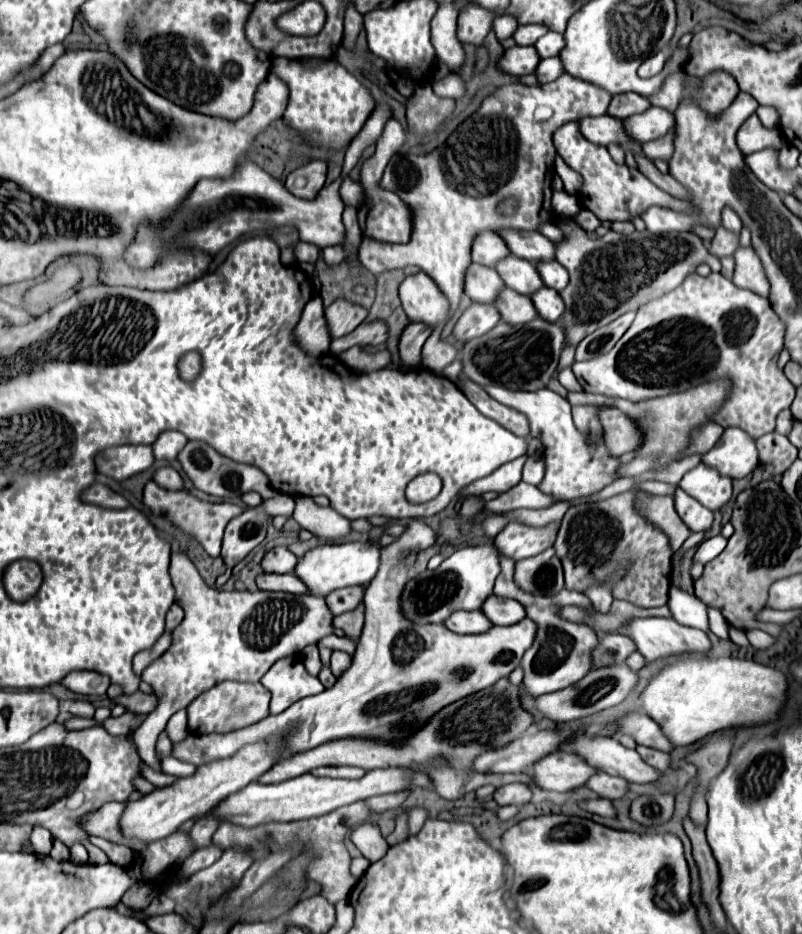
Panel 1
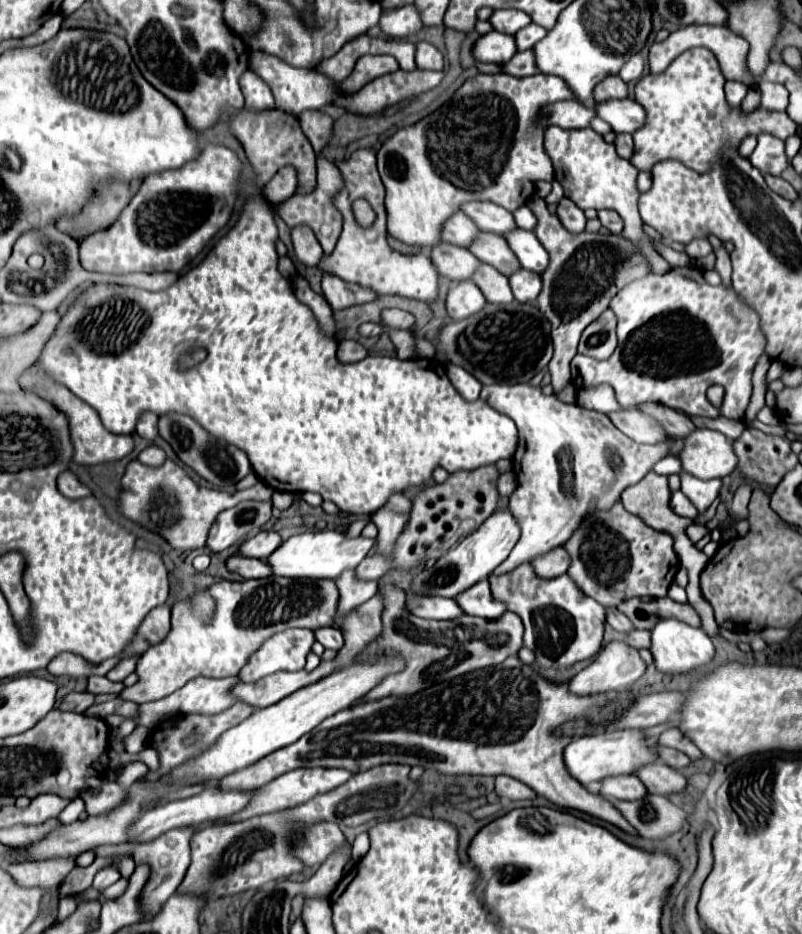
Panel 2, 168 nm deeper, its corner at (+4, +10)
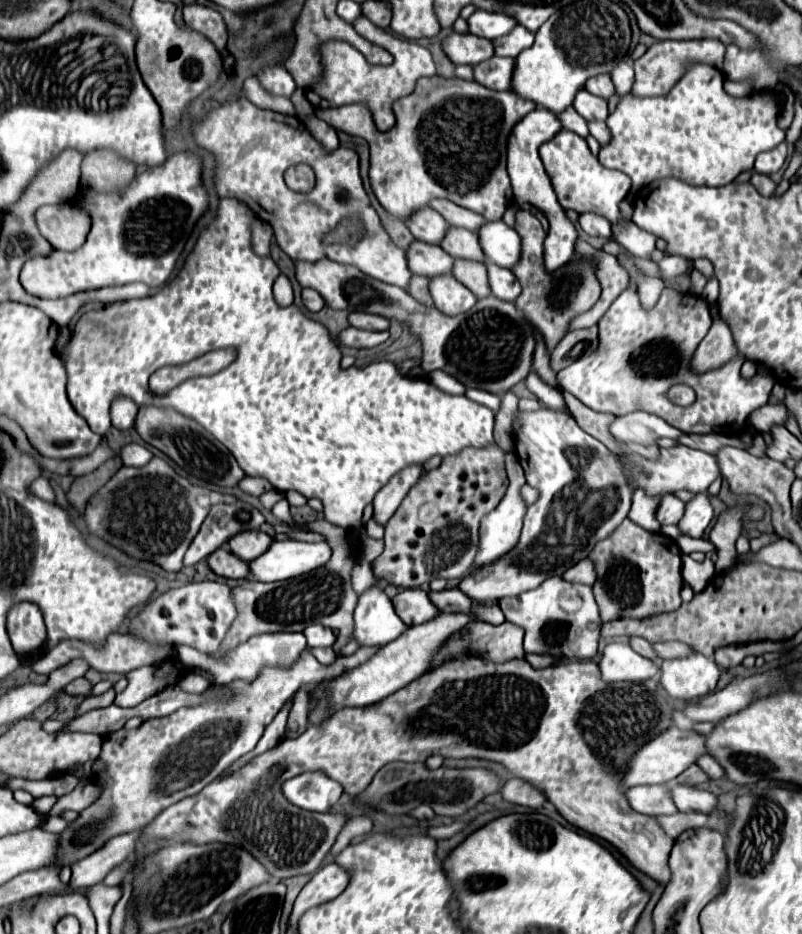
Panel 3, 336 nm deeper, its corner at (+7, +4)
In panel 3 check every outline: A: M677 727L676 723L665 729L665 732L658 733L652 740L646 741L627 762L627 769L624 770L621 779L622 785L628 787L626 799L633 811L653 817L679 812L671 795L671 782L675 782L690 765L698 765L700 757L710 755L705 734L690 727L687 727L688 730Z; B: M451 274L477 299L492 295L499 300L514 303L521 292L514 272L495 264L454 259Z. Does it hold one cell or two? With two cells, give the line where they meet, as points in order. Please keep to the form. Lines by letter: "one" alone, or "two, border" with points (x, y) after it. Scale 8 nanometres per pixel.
A: two, border (670, 783), (640, 784), (628, 787)
B: two, border (486, 265), (487, 282), (491, 294)

